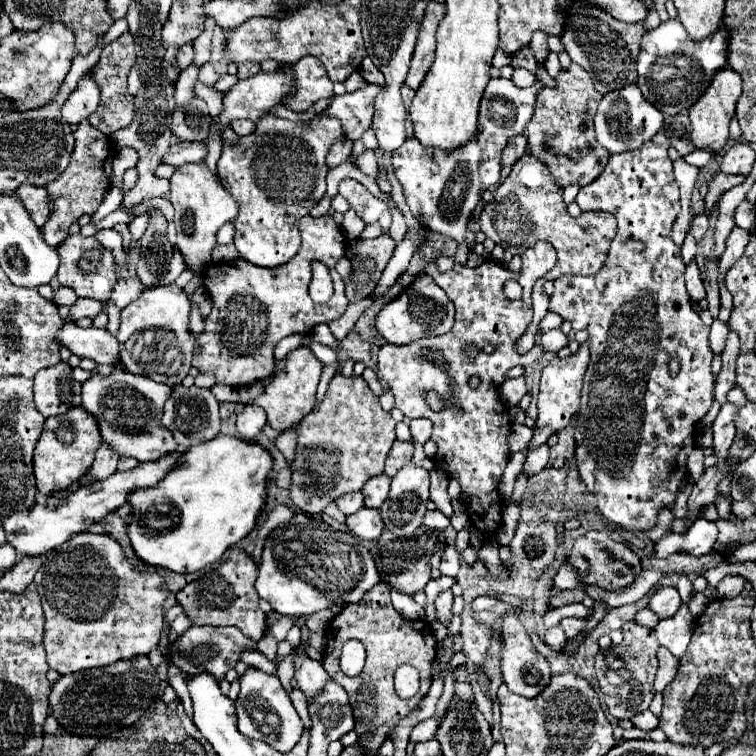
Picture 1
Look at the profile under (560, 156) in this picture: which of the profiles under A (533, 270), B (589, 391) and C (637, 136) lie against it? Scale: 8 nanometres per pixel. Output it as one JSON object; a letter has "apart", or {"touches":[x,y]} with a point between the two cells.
{"A":"apart","B":{"touches":[596,177]},"C":{"touches":[595,132]}}

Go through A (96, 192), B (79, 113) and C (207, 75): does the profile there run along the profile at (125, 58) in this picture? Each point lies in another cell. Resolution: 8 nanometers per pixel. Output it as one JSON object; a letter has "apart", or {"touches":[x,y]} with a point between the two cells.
{"A":{"touches":[97,128]},"B":{"touches":[99,96]},"C":"apart"}

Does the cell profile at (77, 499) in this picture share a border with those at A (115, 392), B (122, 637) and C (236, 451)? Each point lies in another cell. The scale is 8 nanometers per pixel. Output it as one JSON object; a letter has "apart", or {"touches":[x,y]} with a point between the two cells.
{"A":{"touches":[160,459]},"B":{"touches":[65,542]},"C":{"touches":[157,482]}}

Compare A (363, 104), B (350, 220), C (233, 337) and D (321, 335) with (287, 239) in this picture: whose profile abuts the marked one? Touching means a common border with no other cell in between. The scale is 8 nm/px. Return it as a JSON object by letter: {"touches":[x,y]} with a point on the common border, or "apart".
{"A":{"touches":[336,118]},"B":"apart","C":{"touches":[287,260]},"D":"apart"}

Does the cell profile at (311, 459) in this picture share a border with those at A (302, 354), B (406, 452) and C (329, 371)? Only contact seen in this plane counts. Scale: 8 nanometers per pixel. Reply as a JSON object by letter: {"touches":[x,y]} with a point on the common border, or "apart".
{"A":{"touches":[305,416]},"B":{"touches":[386,456]},"C":{"touches":[325,392]}}

